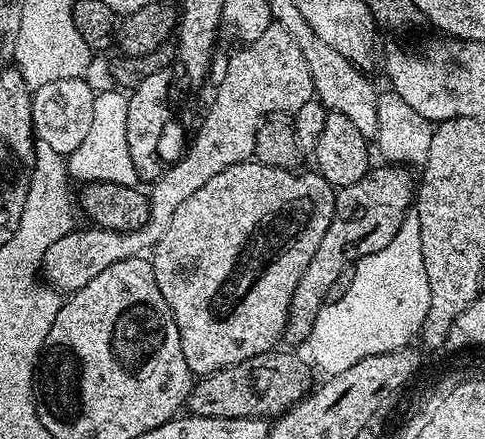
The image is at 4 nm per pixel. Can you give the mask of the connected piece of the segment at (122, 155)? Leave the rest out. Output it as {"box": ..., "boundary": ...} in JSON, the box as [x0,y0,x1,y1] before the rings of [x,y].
{"box":[67,87,139,186],"boundary":[[[114,87],[96,94],[93,98],[93,119],[91,131],[87,131],[87,139],[75,147],[73,153],[68,154],[67,164],[69,176],[74,182],[88,183],[91,181],[106,181],[107,183],[123,183],[124,185],[136,186],[139,178],[135,167],[131,163],[131,151],[127,151],[127,103],[128,96],[120,88]]]}

